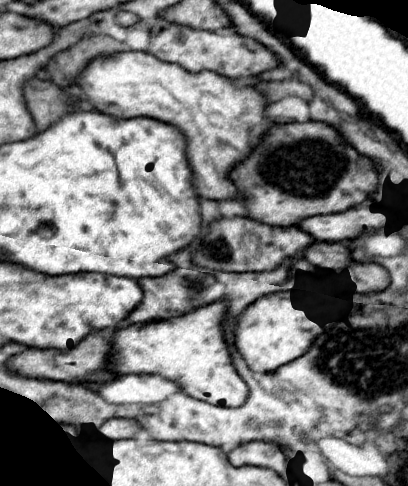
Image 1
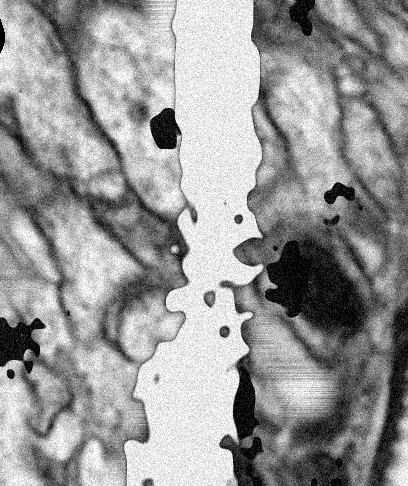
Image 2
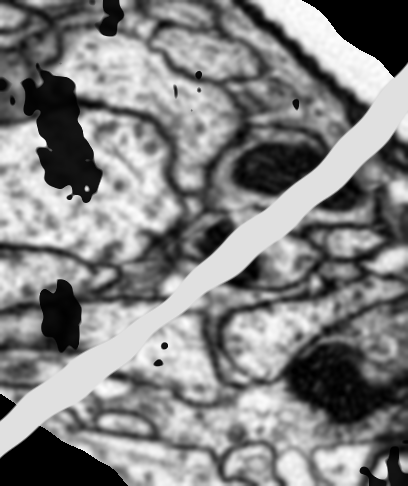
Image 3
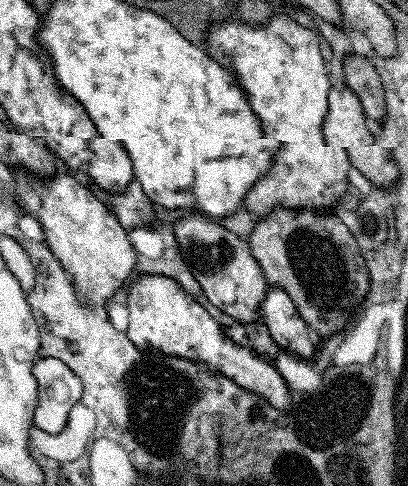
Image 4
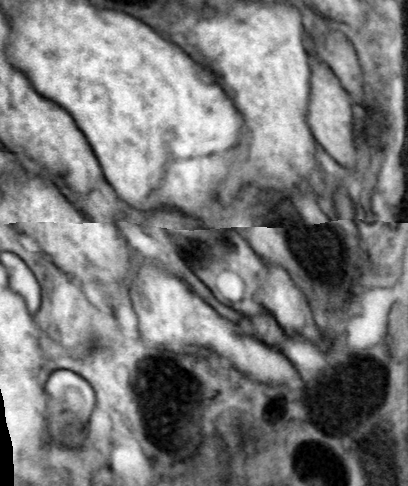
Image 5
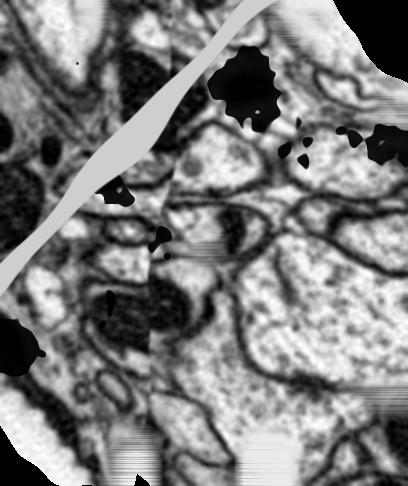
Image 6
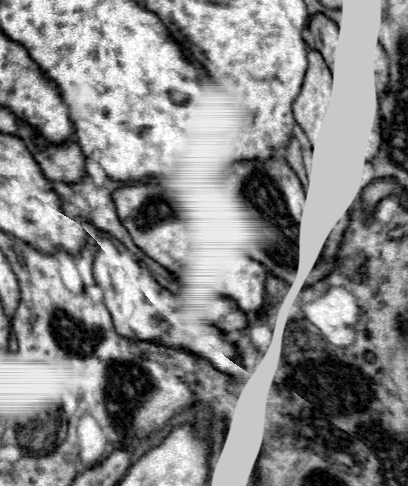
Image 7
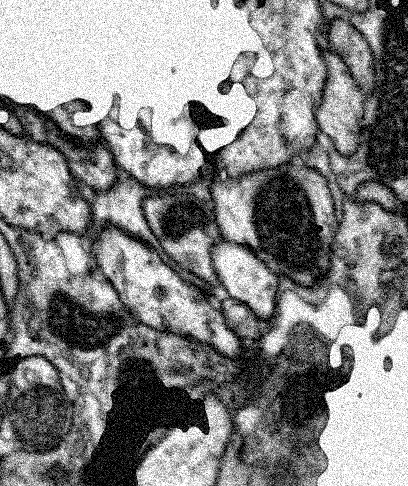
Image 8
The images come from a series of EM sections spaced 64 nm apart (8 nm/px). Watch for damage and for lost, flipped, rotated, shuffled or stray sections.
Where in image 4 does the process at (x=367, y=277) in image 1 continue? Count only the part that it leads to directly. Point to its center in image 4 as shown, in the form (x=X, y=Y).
(x=160, y=317)

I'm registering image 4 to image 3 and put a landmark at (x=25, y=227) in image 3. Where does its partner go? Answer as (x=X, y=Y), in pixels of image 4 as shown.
(x=108, y=111)

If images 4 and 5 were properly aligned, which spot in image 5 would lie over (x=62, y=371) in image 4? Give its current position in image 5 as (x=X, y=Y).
(x=76, y=382)

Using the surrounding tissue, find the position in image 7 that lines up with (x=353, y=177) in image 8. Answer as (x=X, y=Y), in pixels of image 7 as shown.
(x=370, y=172)

